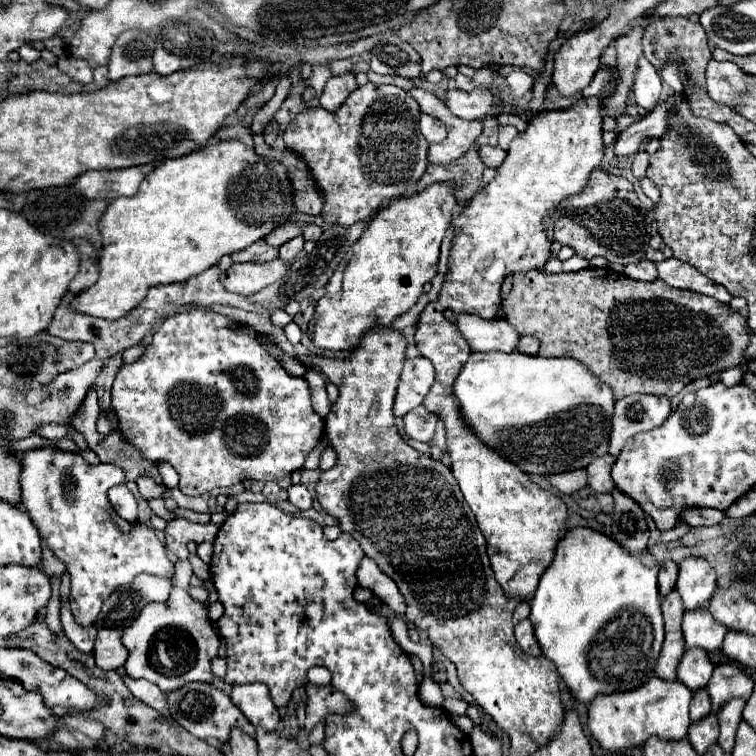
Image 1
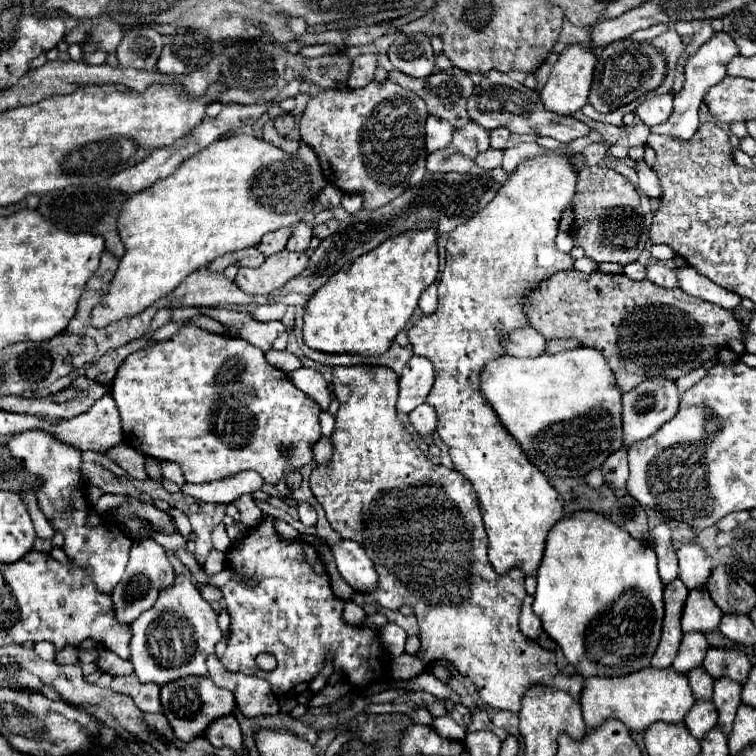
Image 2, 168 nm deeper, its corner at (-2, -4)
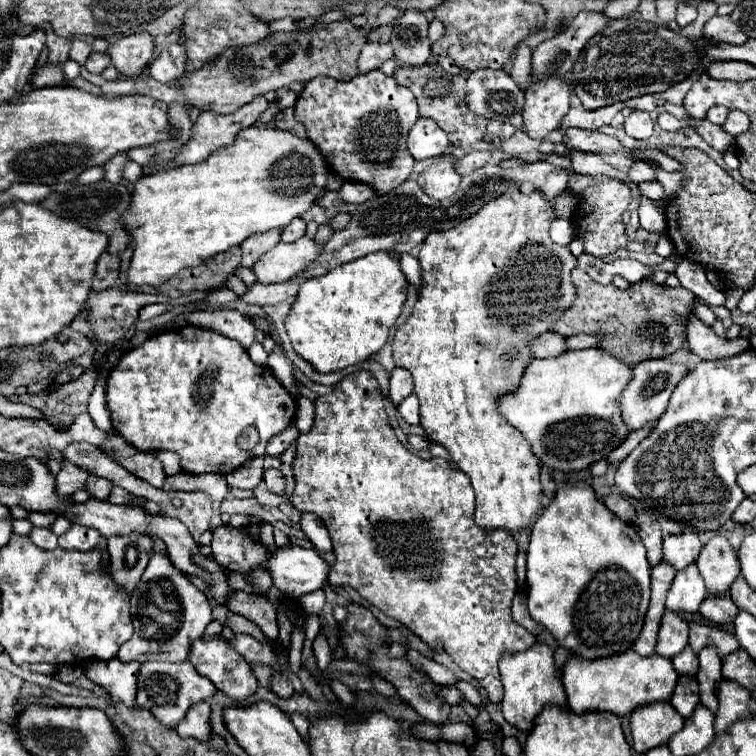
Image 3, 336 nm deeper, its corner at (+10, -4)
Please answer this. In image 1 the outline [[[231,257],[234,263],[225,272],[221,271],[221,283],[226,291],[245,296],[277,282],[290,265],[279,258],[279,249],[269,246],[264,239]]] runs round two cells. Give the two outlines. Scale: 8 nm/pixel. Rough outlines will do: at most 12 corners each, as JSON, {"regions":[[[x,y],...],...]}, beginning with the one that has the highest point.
{"regions":[[[258,240],[231,255],[234,263],[270,262],[279,249]],[[279,257],[233,263],[221,271],[226,291],[252,295],[285,276]]]}

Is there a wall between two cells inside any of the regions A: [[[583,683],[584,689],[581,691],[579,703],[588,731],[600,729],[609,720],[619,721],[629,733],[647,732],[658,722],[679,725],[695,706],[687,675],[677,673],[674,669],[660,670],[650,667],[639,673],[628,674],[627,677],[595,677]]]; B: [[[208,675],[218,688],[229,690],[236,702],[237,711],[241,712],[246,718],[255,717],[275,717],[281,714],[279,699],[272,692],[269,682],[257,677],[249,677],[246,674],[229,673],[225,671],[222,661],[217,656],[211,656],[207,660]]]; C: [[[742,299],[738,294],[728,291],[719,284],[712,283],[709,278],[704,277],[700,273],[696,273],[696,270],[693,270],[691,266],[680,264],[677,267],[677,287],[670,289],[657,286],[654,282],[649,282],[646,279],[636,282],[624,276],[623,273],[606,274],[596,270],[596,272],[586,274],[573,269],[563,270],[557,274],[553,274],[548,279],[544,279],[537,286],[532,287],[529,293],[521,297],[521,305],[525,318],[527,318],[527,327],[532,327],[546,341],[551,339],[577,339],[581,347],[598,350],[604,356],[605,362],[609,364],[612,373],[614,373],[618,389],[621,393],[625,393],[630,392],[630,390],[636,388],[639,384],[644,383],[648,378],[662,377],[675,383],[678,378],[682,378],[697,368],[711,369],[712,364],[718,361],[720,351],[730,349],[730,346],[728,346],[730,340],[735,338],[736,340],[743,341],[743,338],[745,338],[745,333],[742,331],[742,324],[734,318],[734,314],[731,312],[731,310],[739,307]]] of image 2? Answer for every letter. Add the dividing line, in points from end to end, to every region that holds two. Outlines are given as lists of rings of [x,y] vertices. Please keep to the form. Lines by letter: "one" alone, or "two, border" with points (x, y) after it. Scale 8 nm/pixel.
A: one
B: one
C: two, border (676, 287), (679, 287), (689, 295), (700, 297), (730, 310)

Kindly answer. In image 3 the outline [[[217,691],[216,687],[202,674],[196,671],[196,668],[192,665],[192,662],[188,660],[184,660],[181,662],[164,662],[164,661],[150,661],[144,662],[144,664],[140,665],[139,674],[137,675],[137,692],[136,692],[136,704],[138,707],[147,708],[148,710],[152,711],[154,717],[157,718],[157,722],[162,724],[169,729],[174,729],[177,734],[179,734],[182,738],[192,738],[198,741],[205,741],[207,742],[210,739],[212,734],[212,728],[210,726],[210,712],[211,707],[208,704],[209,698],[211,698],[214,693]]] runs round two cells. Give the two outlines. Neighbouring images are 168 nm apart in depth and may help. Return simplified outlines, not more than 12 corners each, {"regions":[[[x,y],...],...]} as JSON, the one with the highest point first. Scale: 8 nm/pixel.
{"regions":[[[192,662],[140,665],[136,704],[173,729],[216,687]],[[193,703],[173,727],[182,738],[207,742],[211,707]]]}

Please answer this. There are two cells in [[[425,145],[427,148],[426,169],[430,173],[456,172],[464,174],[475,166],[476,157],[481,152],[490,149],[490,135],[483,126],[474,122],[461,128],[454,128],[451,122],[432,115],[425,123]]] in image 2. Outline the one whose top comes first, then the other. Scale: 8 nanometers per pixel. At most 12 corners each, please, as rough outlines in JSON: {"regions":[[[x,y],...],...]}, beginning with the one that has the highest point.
{"regions":[[[429,115],[425,123],[427,153],[448,147],[451,122]],[[471,121],[448,147],[427,153],[430,173],[464,174],[489,149],[489,131]]]}

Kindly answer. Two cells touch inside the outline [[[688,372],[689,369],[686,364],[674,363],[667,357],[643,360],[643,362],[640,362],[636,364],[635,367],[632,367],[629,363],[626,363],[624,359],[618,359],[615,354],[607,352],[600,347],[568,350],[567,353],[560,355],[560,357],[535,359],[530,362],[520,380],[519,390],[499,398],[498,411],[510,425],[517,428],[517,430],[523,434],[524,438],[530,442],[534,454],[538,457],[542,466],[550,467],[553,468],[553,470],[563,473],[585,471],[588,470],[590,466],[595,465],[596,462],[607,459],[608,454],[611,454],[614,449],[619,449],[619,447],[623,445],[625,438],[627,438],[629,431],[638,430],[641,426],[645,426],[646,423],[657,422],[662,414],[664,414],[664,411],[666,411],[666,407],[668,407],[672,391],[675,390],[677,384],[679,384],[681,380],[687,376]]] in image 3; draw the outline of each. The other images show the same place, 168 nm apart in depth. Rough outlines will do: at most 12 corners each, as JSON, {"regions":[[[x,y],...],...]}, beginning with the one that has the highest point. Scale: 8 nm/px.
{"regions":[[[535,359],[498,411],[542,466],[585,471],[629,429],[633,367]],[[643,360],[620,398],[629,431],[657,422],[689,372]]]}

